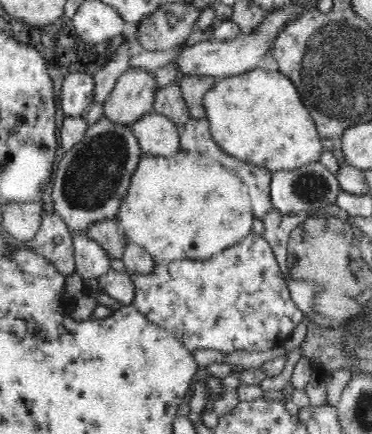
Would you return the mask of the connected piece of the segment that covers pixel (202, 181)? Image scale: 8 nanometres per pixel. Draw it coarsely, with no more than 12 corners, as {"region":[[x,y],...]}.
{"region":[[180,149],[139,157],[115,219],[155,263],[252,231],[242,178]]}

